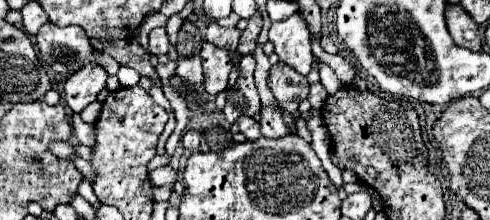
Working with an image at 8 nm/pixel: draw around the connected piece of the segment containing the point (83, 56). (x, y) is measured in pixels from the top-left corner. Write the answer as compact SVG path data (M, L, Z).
M46 22L38 30L36 46L44 62L50 64L54 72L64 76L80 70L94 52L86 32L80 26L60 28L52 22Z

